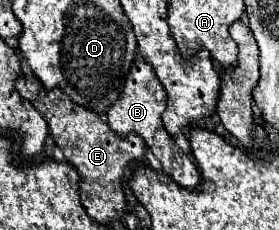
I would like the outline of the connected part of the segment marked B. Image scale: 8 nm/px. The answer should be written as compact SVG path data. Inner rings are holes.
M135 59L129 75L127 75L127 81L125 81L125 87L123 87L123 95L117 103L111 105L109 109L109 127L119 135L119 137L127 137L131 133L137 133L139 137L143 137L143 141L147 143L147 147L153 151L153 155L161 161L163 165L163 171L181 187L185 189L195 189L201 181L201 175L199 175L199 169L197 165L173 143L173 137L165 131L163 123L161 123L161 115L167 107L167 93L163 89L163 85L159 83L159 79L155 77L153 69L149 63L145 63L143 59Z

